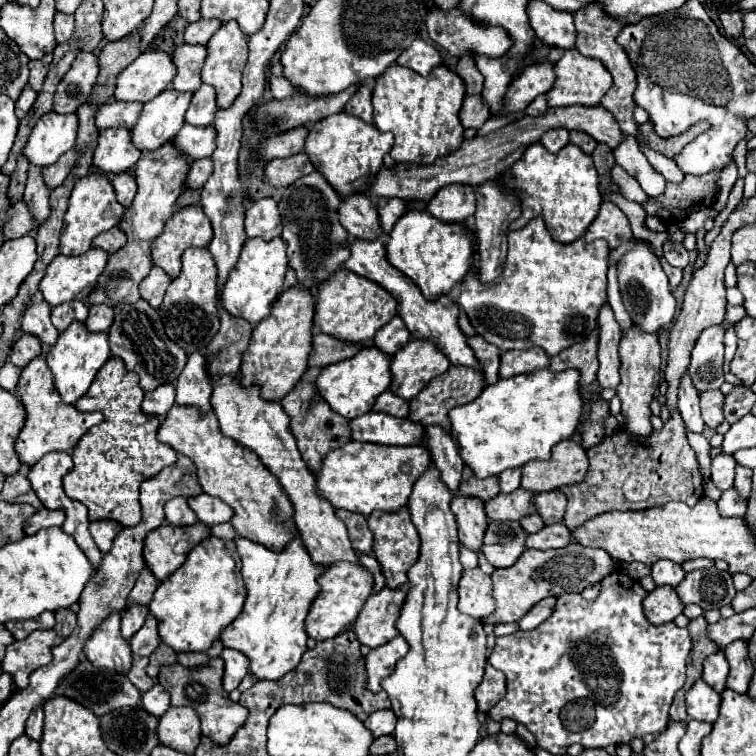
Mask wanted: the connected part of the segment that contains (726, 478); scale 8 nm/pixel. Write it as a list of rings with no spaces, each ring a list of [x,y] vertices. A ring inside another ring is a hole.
[[[716,455],[712,459],[712,483],[720,489],[720,491],[726,491],[734,485],[734,467],[736,467],[736,459],[732,455]]]

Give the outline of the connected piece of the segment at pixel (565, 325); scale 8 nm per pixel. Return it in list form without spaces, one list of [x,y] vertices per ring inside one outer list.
[[[540,217],[532,219],[524,229],[508,233],[508,255],[504,263],[504,275],[494,283],[478,281],[474,269],[468,273],[458,305],[466,311],[478,335],[482,335],[488,343],[494,343],[498,349],[532,349],[542,347],[550,357],[558,355],[566,347],[584,341],[588,333],[596,327],[596,317],[600,305],[606,303],[606,273],[608,273],[608,255],[610,247],[604,239],[594,243],[584,243],[576,239],[574,243],[562,245],[556,243],[544,227]]]

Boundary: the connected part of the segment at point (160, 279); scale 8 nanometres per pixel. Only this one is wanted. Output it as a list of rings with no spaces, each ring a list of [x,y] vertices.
[[[152,267],[150,275],[140,283],[142,299],[146,299],[154,309],[158,309],[162,299],[164,299],[164,293],[166,293],[170,281],[172,279],[160,267]]]

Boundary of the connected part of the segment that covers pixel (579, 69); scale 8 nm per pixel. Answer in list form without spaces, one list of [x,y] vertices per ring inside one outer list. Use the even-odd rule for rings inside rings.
[[[576,49],[564,51],[562,59],[556,61],[554,71],[556,71],[556,83],[554,83],[554,87],[546,95],[550,107],[570,107],[570,105],[594,107],[594,105],[600,103],[600,99],[604,97],[604,93],[612,85],[612,75],[604,69],[604,65],[600,61],[596,61],[596,59],[584,57]]]

